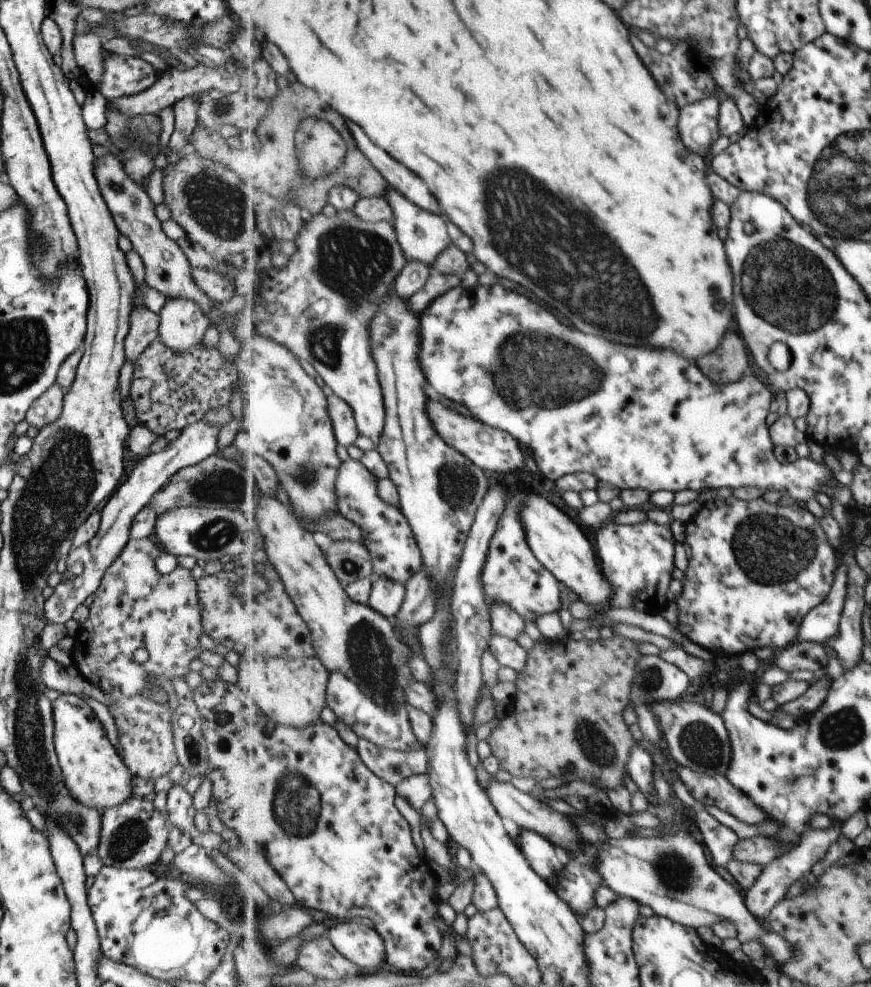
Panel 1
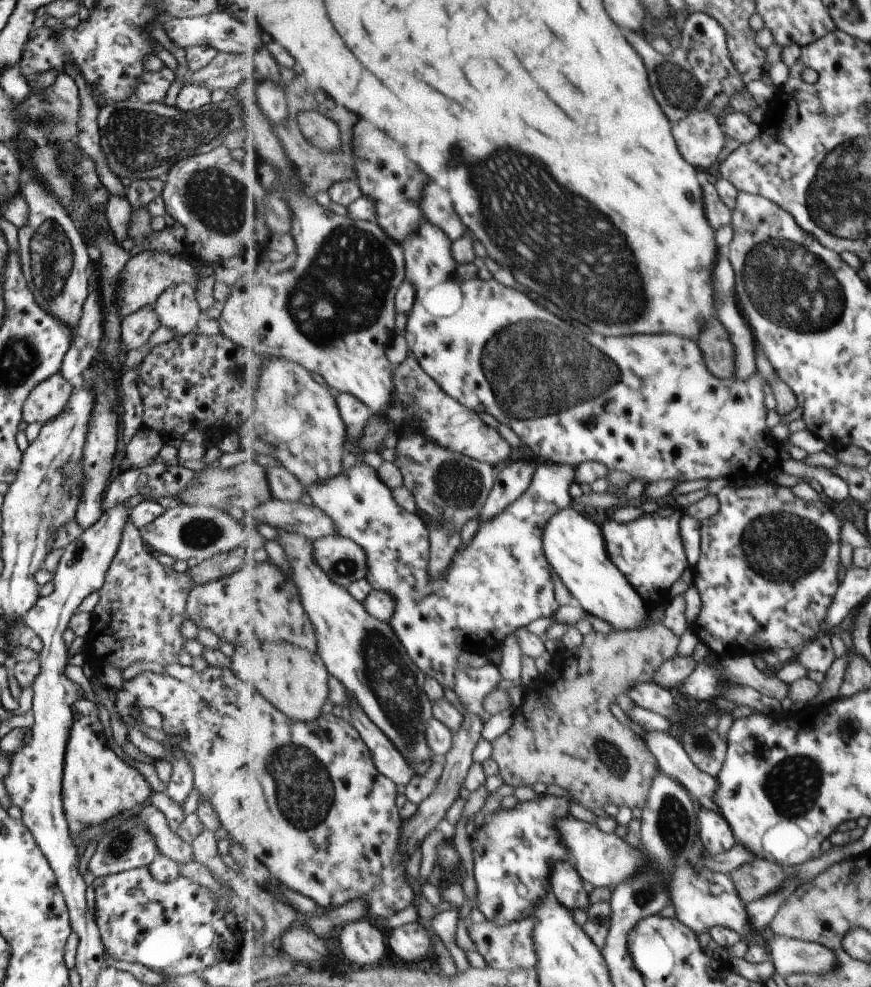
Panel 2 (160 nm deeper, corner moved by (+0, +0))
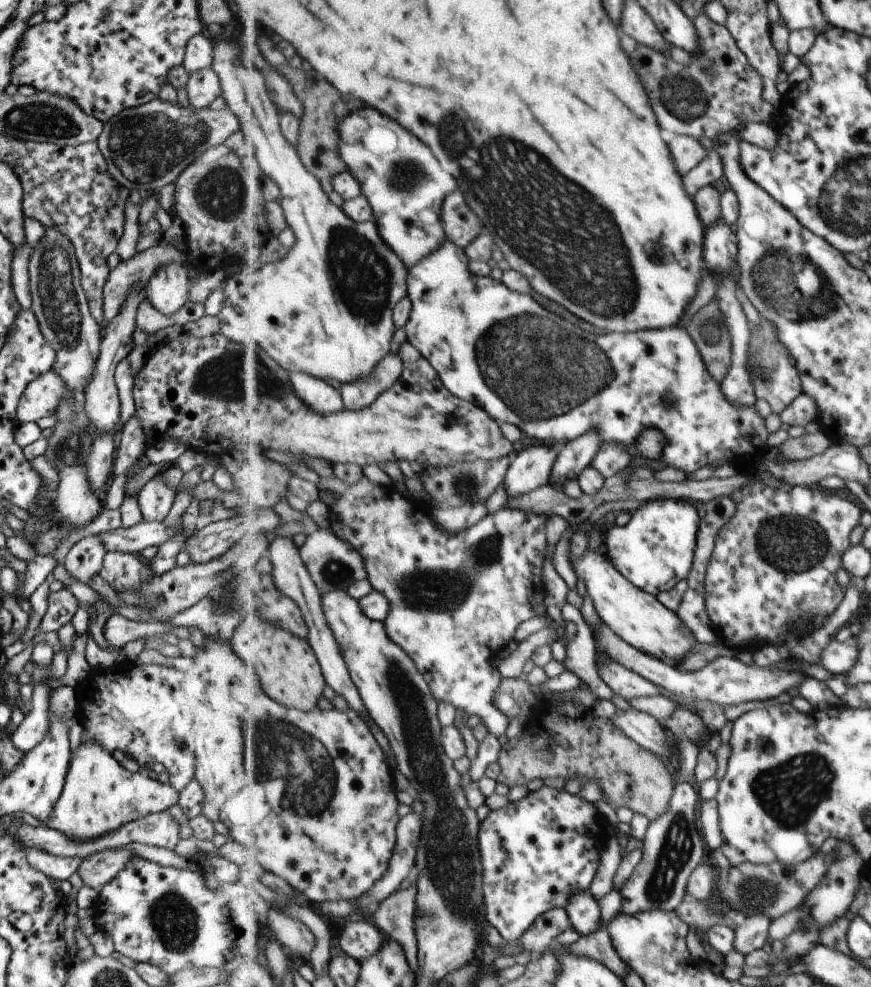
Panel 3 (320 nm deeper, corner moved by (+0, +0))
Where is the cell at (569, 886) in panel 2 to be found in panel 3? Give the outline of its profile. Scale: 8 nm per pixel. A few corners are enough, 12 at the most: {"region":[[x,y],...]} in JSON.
{"region":[[588,891],[566,909],[581,936],[602,927],[602,908]]}

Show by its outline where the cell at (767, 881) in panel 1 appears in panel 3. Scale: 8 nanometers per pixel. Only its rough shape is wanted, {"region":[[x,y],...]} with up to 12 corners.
{"region":[[738,918],[734,950],[747,956],[768,948],[772,920]]}

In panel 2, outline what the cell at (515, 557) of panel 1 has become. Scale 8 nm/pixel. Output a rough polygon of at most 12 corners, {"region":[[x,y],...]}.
{"region":[[545,461],[437,580],[427,523],[357,463],[309,488],[365,550],[389,623],[485,722],[487,655],[553,616],[544,532],[575,465]]}

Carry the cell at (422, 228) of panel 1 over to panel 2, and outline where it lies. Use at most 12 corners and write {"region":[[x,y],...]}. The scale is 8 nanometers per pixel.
{"region":[[425,220],[410,352],[539,458],[633,479],[781,467],[760,376],[607,338]]}

